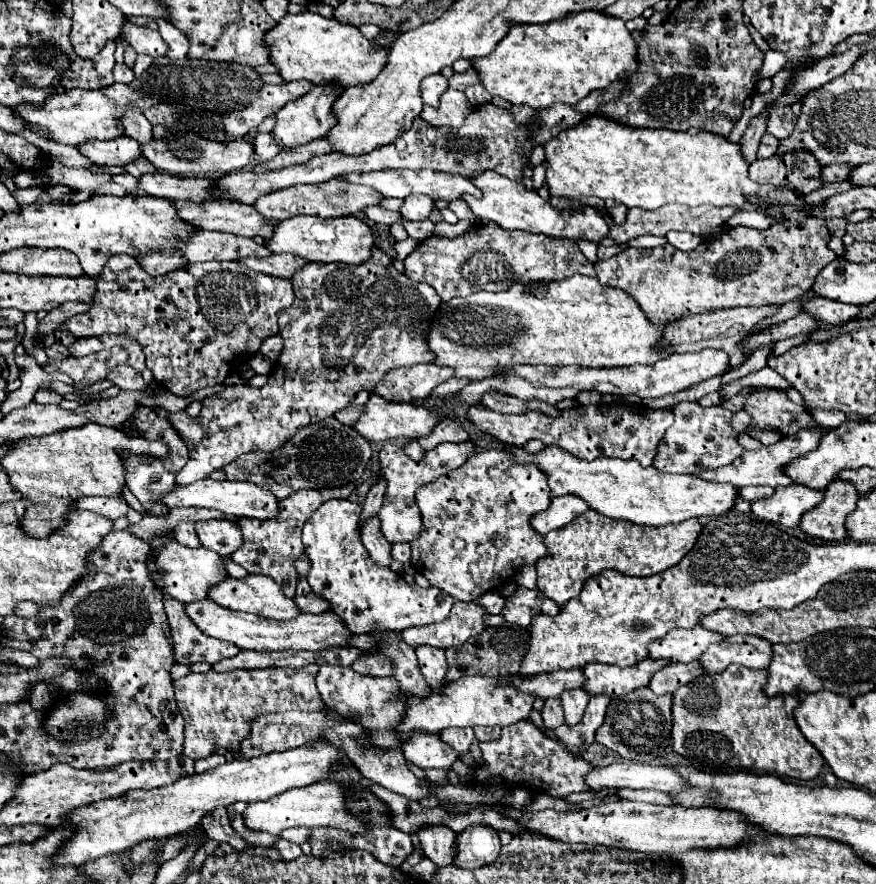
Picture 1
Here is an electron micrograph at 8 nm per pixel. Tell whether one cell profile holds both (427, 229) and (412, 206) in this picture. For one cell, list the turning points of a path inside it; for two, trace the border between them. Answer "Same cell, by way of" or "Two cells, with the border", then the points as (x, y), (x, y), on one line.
Two cells, with the border (402, 221), (412, 222), (428, 219)

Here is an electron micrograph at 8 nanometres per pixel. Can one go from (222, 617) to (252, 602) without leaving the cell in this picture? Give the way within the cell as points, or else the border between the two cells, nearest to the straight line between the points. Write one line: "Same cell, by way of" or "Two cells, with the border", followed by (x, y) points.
Two cells, with the border (208, 599), (216, 602), (220, 607), (230, 608), (232, 611), (250, 612), (257, 616), (263, 616), (263, 618), (278, 621), (292, 620), (302, 613)

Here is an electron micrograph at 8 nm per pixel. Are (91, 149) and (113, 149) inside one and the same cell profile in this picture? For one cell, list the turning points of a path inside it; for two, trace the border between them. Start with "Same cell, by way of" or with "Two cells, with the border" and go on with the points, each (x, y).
Same cell, by way of (104, 154)

